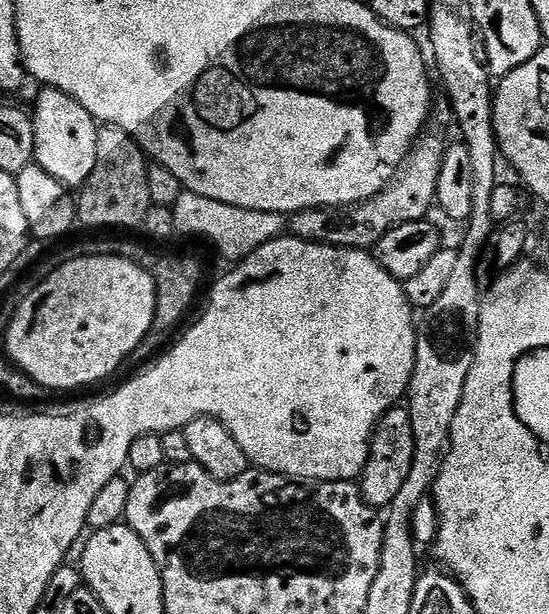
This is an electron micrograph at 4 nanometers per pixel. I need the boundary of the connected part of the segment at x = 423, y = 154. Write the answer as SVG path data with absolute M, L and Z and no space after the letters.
M431 130L422 133L414 142L413 149L405 155L405 161L393 181L374 198L367 199L359 206L300 210L297 214L290 214L287 218L288 233L299 240L318 242L324 246L372 251L379 240L391 232L391 228L399 228L399 224L426 221L430 217L429 209L434 209L437 201L441 161L447 149L444 136L437 130Z

